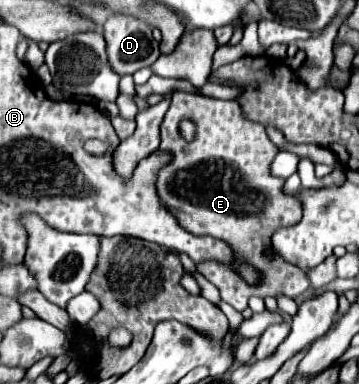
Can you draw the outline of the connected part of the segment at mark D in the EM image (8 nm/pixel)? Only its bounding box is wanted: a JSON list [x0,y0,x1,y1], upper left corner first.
[104,16,160,76]

